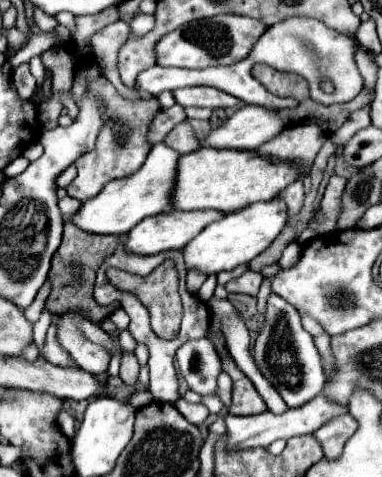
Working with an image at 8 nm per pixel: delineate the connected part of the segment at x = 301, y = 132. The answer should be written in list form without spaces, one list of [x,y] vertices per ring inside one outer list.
[[[295,124],[287,128],[283,134],[273,138],[271,142],[265,142],[257,148],[257,152],[265,156],[275,156],[281,160],[299,160],[303,168],[303,176],[309,174],[313,158],[323,146],[323,130],[317,124]]]

